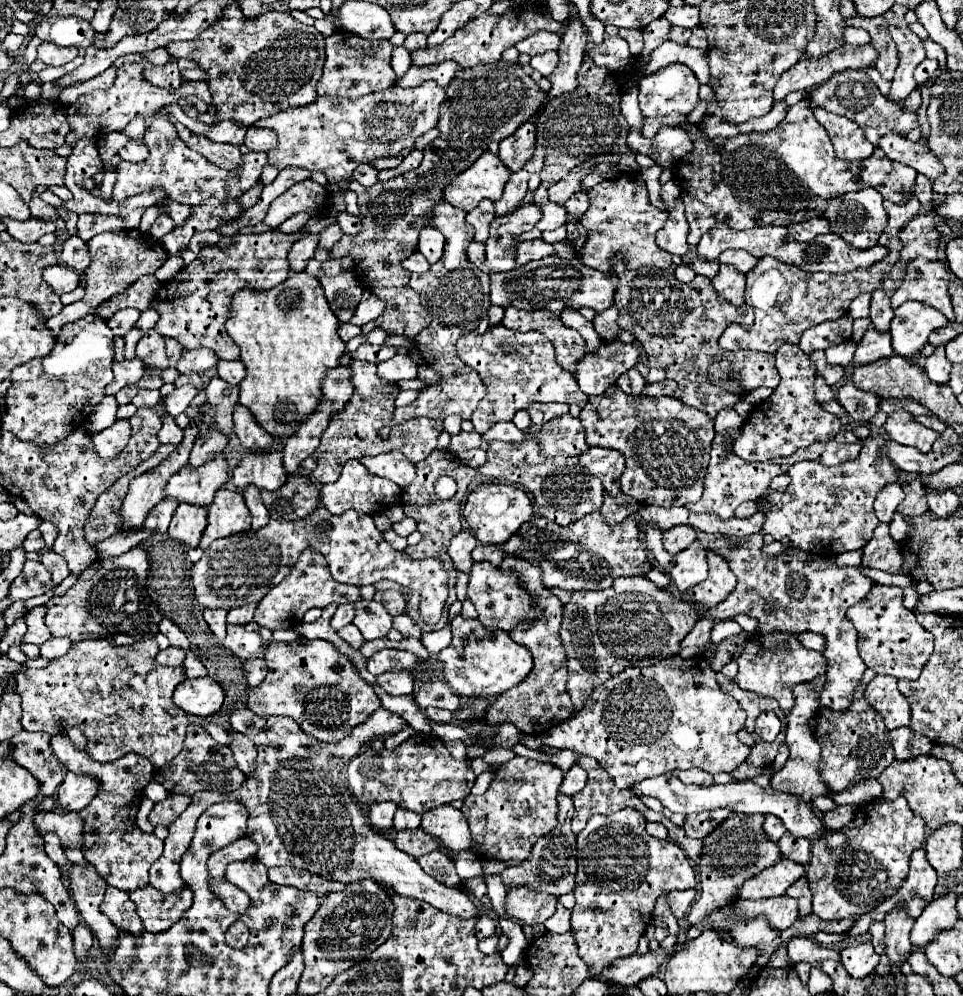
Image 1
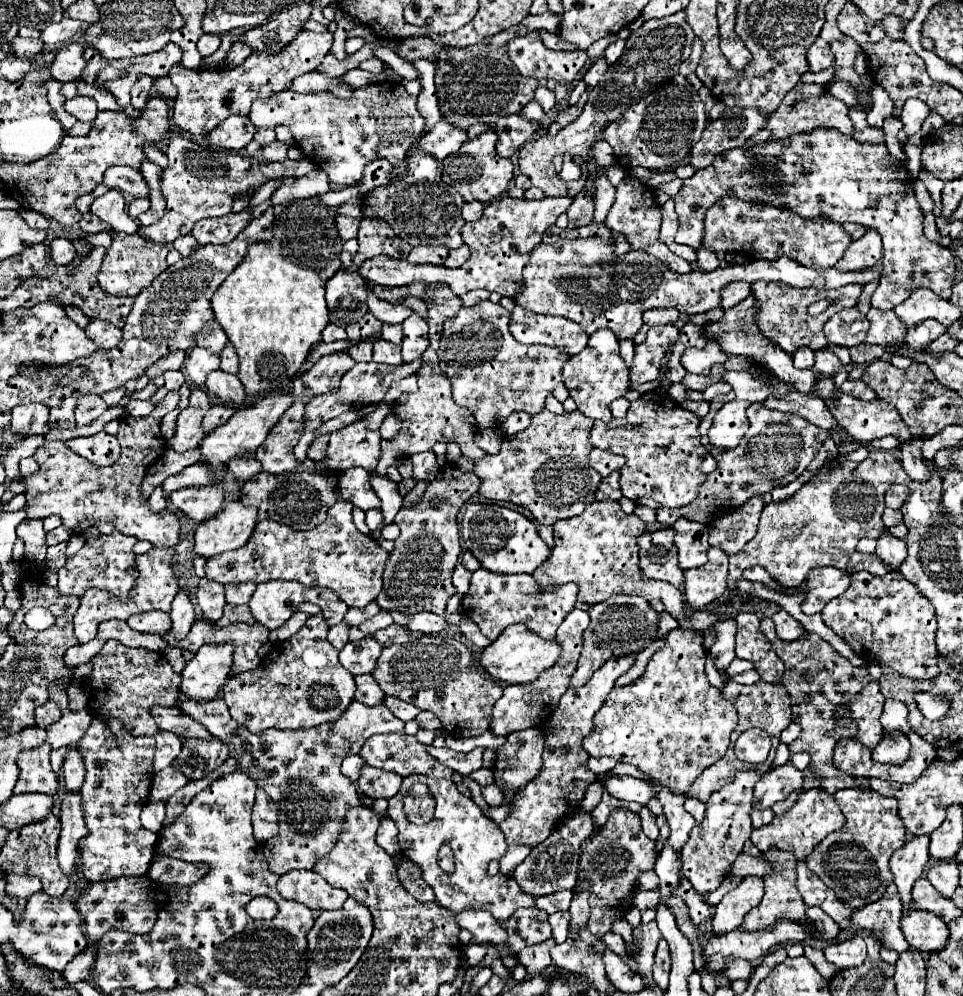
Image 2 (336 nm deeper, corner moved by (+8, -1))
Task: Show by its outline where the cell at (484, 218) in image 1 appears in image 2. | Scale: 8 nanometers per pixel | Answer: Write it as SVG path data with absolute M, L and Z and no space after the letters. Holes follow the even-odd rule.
M473 200L473 202L465 202L465 204L463 204L463 218L465 218L467 222L475 222L475 220L479 220L481 216L483 216L483 204L481 204L481 202Z

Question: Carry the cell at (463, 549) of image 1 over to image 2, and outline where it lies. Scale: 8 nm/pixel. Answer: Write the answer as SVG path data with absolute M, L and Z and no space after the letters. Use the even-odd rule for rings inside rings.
M457 564L455 572L453 572L453 586L457 588L457 592L467 594L467 590L469 590L469 580L471 580L471 572L469 572L463 564Z

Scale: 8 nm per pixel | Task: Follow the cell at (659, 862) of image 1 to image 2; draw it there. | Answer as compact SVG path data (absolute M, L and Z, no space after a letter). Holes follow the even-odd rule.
M613 810L607 824L595 832L587 842L581 846L581 862L579 862L579 882L587 880L591 884L591 916L587 922L587 928L601 938L607 934L613 926L613 922L631 908L633 904L633 886L641 872L653 870L655 866L655 842L649 840L641 830L641 818L639 814L631 810Z

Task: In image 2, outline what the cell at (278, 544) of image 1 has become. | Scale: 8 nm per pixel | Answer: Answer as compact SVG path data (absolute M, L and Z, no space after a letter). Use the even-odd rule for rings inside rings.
M335 502L327 520L309 532L297 532L275 520L263 520L255 526L247 546L207 560L207 578L221 584L247 580L257 584L267 580L297 580L303 586L333 590L349 608L363 608L381 592L381 576L389 552L385 552L371 536L365 536L355 528L351 510L351 502Z

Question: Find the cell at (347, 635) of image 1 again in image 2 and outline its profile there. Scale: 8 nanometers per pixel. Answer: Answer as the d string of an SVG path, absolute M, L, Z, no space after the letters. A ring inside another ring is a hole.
M345 622L331 626L327 640L329 640L335 648L343 648L343 646L347 644L347 640L349 640L349 626L347 626Z

